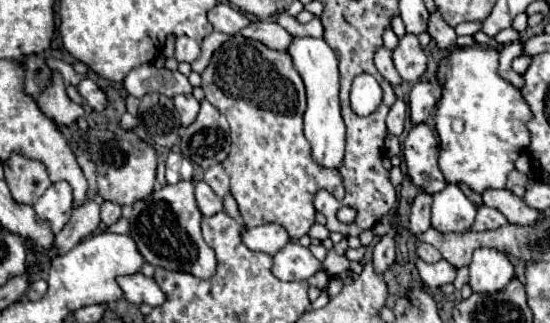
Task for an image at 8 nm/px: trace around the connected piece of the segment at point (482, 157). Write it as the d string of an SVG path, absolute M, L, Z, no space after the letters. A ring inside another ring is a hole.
M451 49L449 55L441 61L437 71L437 81L443 87L443 95L437 105L435 115L435 129L439 135L441 151L439 151L439 167L449 183L465 183L475 193L483 193L485 189L503 189L507 183L509 173L515 169L517 157L523 153L523 149L529 145L529 129L527 123L533 117L531 109L527 107L525 99L521 97L521 91L499 77L499 53L489 49ZM461 121L461 129L453 129L453 123Z

